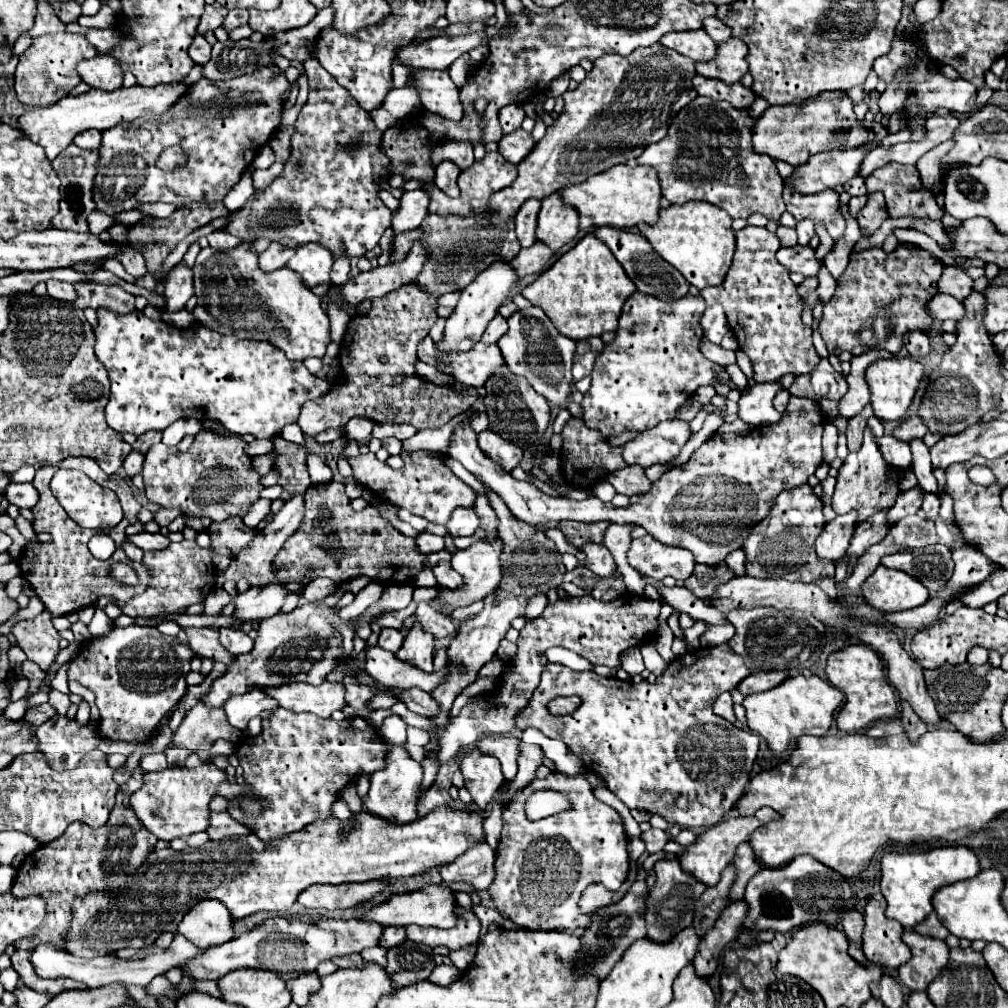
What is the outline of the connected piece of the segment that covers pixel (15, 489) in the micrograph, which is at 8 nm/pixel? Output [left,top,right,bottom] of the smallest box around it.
[4,483,38,509]

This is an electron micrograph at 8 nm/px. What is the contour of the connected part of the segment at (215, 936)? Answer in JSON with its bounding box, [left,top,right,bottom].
[178,901,234,947]

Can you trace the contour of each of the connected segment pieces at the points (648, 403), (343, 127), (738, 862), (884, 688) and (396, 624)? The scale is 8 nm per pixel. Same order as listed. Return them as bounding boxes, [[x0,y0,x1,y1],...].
[[584,293,732,437],[226,59,392,257],[730,841,762,901],[826,643,898,733],[366,602,416,647]]

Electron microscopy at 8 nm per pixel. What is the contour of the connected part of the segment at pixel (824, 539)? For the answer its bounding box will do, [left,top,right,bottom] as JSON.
[816,513,858,561]

